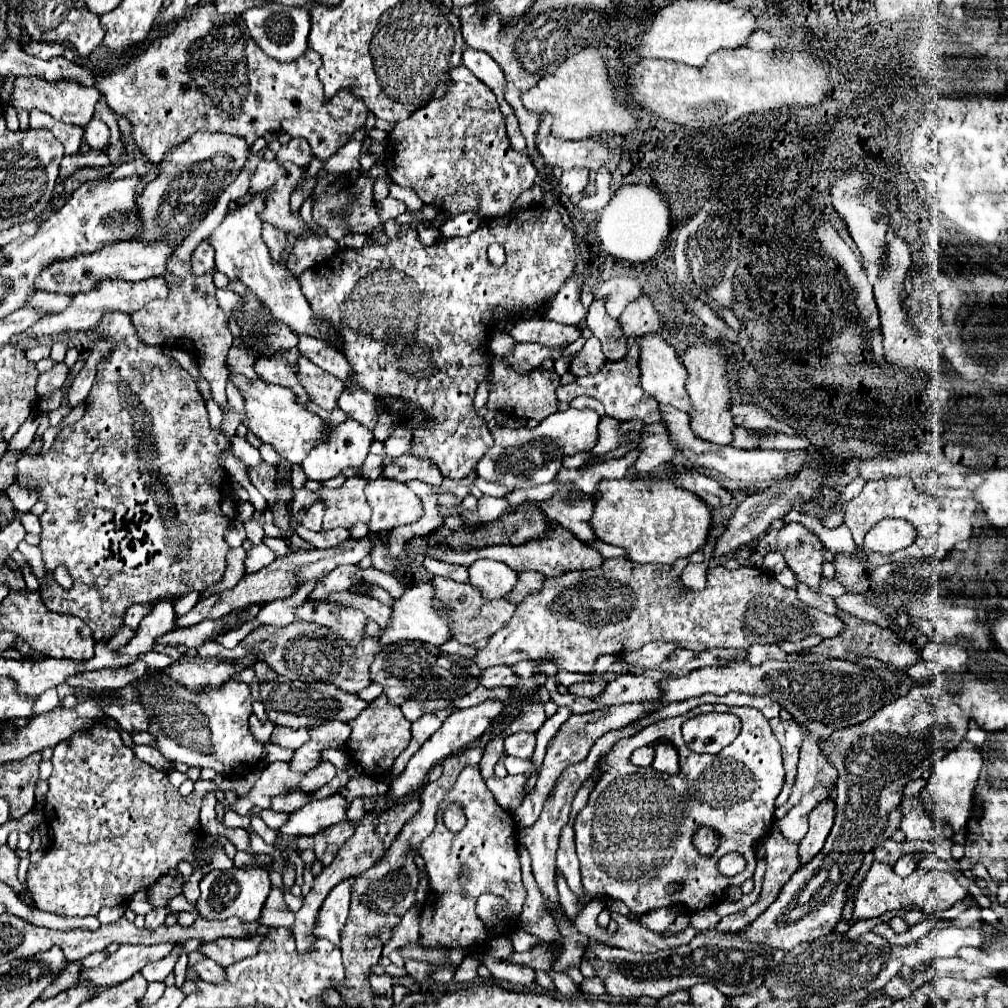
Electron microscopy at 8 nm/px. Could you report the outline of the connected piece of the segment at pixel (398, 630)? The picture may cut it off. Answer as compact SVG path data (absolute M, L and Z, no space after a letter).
M419 583L409 587L399 599L393 601L391 605L391 619L389 625L381 629L379 637L381 637L381 645L389 645L389 643L397 643L397 641L423 641L423 643L431 643L431 645L443 645L447 639L451 639L451 629L449 623L445 621L443 615L437 613L437 609L433 609L433 587L431 583Z

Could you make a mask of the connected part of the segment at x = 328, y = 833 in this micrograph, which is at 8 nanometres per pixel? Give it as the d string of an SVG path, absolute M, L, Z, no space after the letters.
M341 821L337 825L331 825L327 829L321 829L319 833L311 835L311 837L303 837L303 839L295 839L295 851L299 853L299 849L311 849L315 853L315 857L321 859L323 865L331 863L335 853L339 851L339 847L353 835L355 825L351 821Z

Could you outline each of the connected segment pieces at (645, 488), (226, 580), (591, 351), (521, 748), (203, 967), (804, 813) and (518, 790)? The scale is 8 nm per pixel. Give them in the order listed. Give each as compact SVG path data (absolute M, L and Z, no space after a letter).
M625 475L623 479L609 479L601 481L595 491L595 509L589 519L591 529L595 535L615 547L625 549L627 557L635 563L665 563L671 565L673 561L681 557L689 557L697 549L701 549L707 543L707 533L711 529L711 511L707 505L691 491L681 489L673 481L655 481L649 477L633 479Z
M235 547L235 549L229 549L227 551L227 569L225 569L225 575L219 583L207 587L201 597L209 597L213 593L219 593L219 591L225 591L225 589L233 589L233 585L237 585L237 581L245 575L245 549L241 547Z
M591 337L587 339L587 345L583 347L583 351L579 351L577 357L573 359L569 371L575 375L591 375L591 373L597 373L601 365L605 365L601 343L595 337Z
M515 733L505 739L505 751L507 755L519 757L519 759L529 759L535 751L535 735L533 733Z
M203 959L203 961L195 963L193 971L203 981L209 981L209 983L223 983L225 981L225 969L219 967L219 965L215 965L215 961L211 961L211 959Z
M817 785L817 789L813 789L811 793L805 793L805 795L801 797L801 801L799 801L781 821L777 821L777 829L783 833L783 837L785 837L787 841L799 843L799 841L805 837L805 833L807 833L809 813L811 813L821 801L825 801L829 795L831 795L829 785Z
M491 775L487 779L487 787L489 791L495 795L495 801L507 809L513 811L517 809L517 805L521 805L521 795L523 795L523 785L525 785L525 775L507 775L503 779Z

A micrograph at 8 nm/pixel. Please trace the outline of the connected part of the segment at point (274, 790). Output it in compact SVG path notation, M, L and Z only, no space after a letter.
M275 761L271 765L267 765L261 771L261 777L257 779L257 783L249 789L249 793L245 793L243 797L237 797L237 801L233 805L229 805L229 809L233 809L239 815L247 815L251 809L259 807L259 809L269 809L269 803L275 795L285 793L287 787L297 785L301 781L301 773L295 773L289 769L287 763Z

